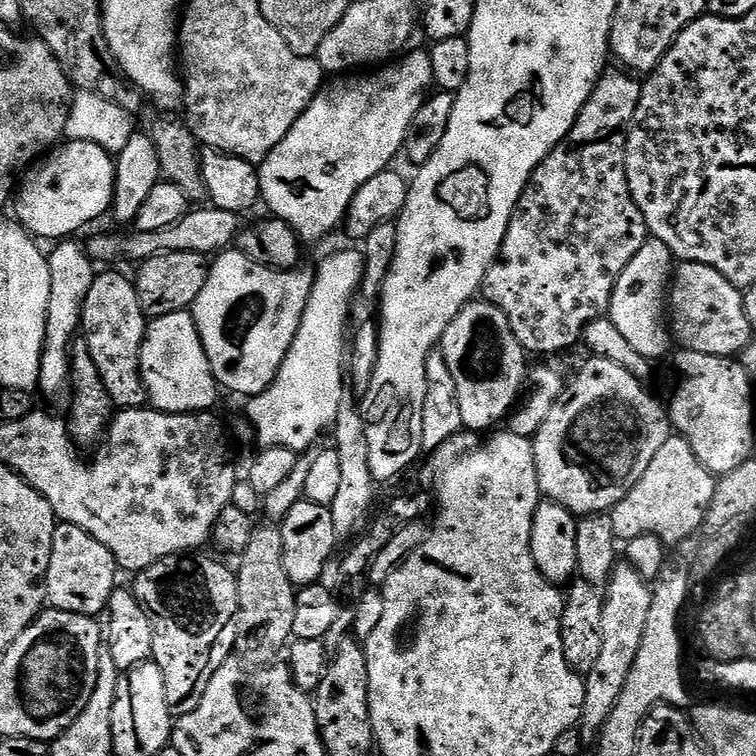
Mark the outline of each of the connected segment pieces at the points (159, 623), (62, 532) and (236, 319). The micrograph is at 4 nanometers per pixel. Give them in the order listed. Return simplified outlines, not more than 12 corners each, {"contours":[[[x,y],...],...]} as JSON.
{"contours":[[[167,556],[134,576],[177,717],[240,629],[235,571]],[[57,523],[44,579],[51,607],[99,617],[118,587],[114,554]],[[221,251],[190,313],[221,389],[272,385],[313,273]]]}

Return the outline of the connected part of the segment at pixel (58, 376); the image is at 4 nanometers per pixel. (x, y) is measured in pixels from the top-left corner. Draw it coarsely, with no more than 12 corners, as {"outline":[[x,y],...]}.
{"outline":[[72,238],[47,253],[39,391],[69,387],[70,353],[98,275]]}

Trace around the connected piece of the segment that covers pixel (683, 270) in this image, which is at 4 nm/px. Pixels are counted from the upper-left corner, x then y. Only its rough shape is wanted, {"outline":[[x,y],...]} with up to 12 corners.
{"outline":[[687,262],[670,281],[683,351],[739,357],[754,338],[743,291]]}

